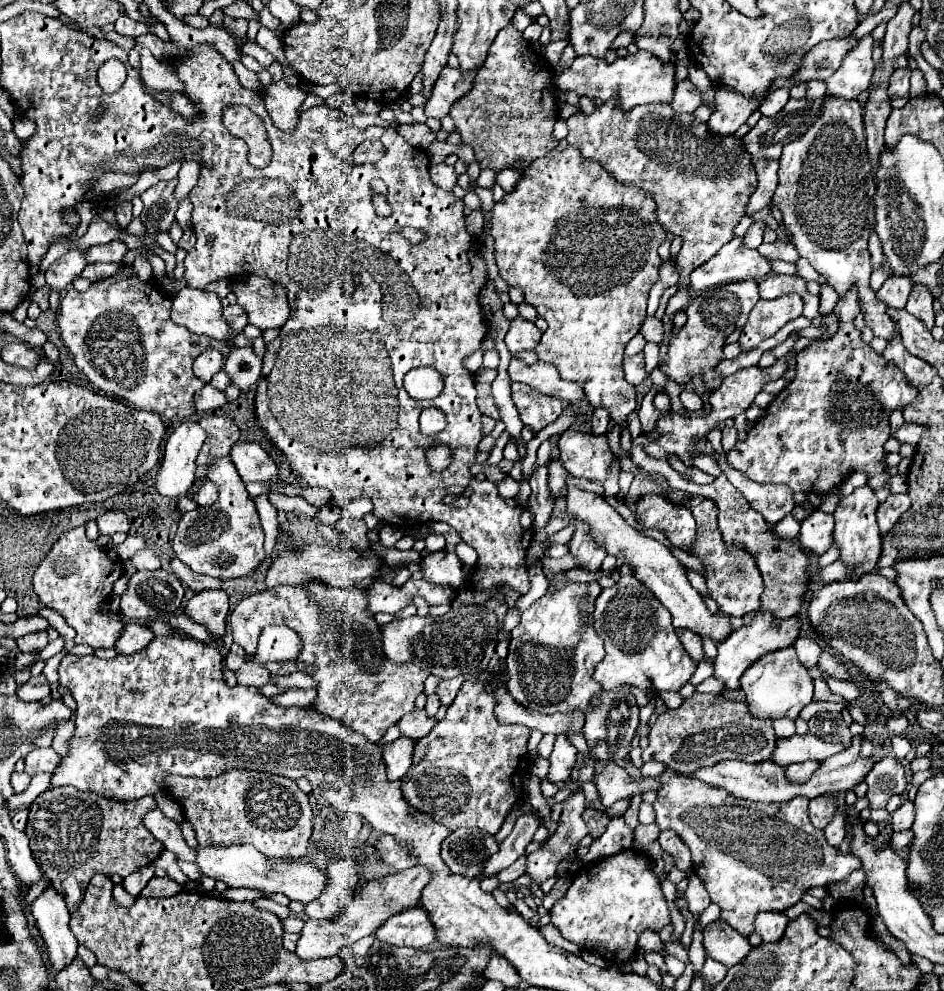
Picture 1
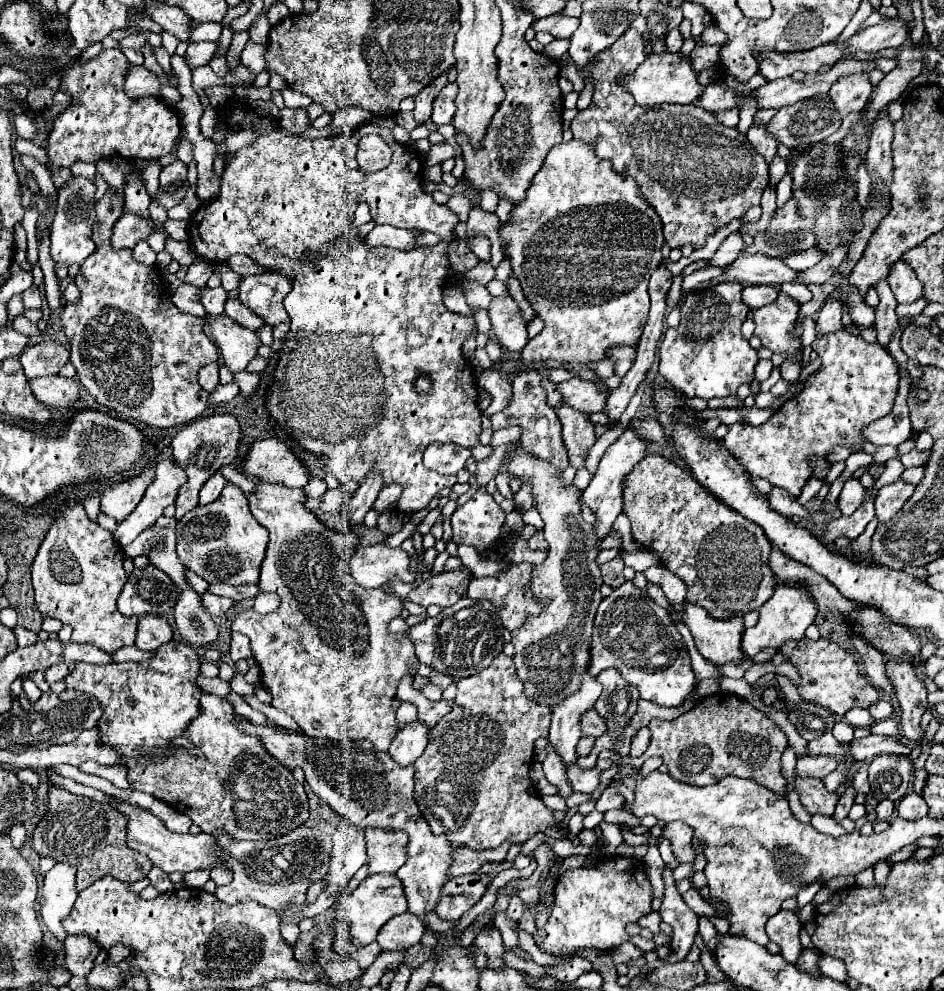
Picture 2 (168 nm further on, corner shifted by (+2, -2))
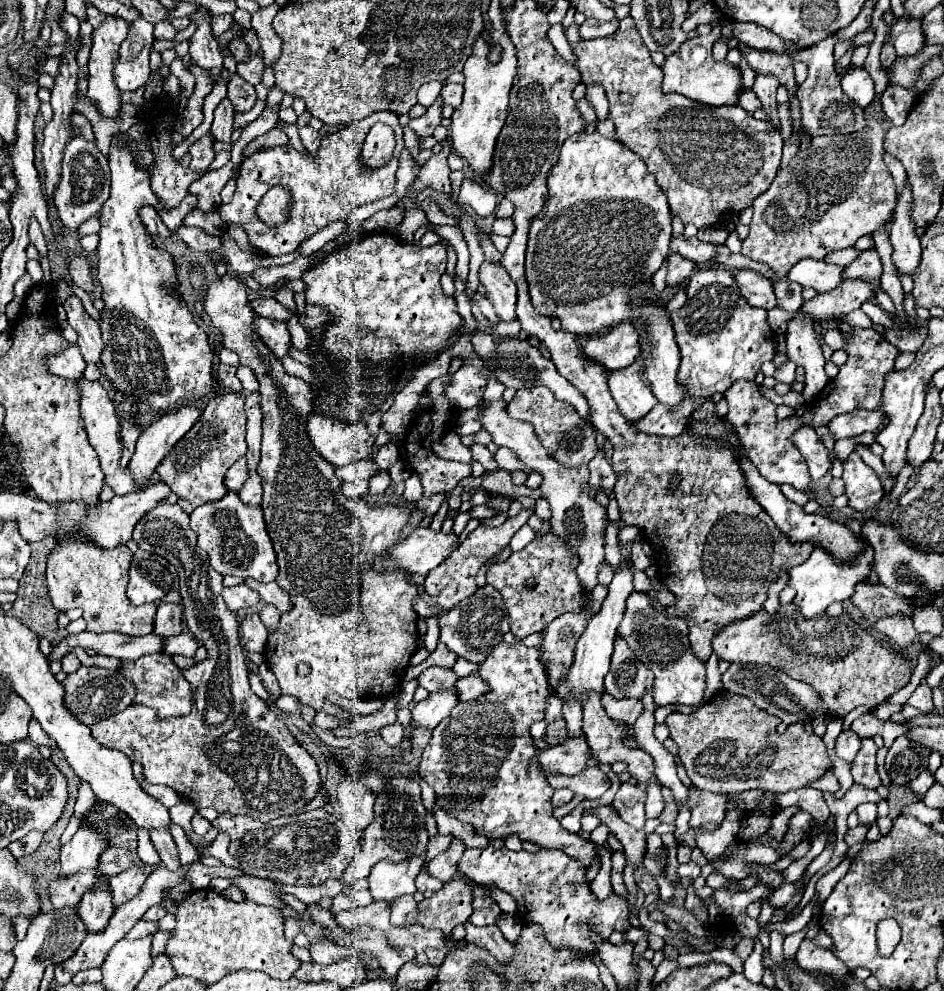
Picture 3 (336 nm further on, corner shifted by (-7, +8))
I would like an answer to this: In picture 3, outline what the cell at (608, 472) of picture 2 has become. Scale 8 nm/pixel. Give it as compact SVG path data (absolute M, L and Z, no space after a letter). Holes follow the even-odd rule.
M699 269L691 275L687 283L687 301L679 311L671 313L671 323L675 329L675 339L681 351L681 365L677 373L677 381L687 385L687 399L677 407L667 407L663 403L657 403L653 411L649 411L641 421L633 423L637 431L655 433L655 435L681 435L683 429L689 423L689 417L693 411L701 407L703 401L707 401L715 391L725 391L729 383L735 383L737 379L753 381L759 373L761 365L765 361L771 361L775 357L775 333L771 331L767 323L767 311L751 307L745 297L735 287L735 279L731 271L725 269Z

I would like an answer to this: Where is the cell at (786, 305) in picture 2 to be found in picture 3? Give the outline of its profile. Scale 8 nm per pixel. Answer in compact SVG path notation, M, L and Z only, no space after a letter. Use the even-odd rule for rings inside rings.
M801 311L789 321L787 327L787 357L805 369L805 403L813 403L817 395L827 385L829 377L825 375L825 359L821 353L821 345L813 327L813 321L803 317Z

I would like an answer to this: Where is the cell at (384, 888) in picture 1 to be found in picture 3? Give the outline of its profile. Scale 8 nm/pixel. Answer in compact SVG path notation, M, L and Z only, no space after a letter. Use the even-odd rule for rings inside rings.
M413 855L401 863L379 861L369 875L369 891L373 899L393 903L397 895L415 893L415 877L425 863L425 855Z

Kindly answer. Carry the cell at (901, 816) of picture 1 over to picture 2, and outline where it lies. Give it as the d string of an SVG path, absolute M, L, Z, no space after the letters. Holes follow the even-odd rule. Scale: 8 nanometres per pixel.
M908 793L900 803L898 803L898 817L906 821L916 821L928 813L926 803L918 793Z

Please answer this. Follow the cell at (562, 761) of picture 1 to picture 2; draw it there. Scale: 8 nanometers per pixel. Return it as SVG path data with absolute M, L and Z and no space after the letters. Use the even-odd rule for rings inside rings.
M584 675L584 687L580 687L580 693L568 697L564 705L556 705L552 709L552 723L550 723L550 735L548 741L556 749L556 753L562 757L562 763L570 767L578 755L576 755L576 745L580 741L580 713L592 709L594 701L598 699L602 691L602 685Z

